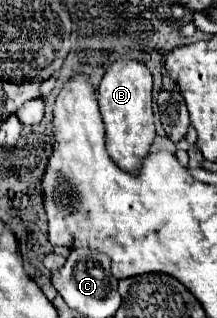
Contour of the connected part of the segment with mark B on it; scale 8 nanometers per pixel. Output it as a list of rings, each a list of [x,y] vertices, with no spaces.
[[[118,60],[114,62],[98,88],[98,106],[106,128],[106,150],[110,158],[130,174],[138,174],[142,158],[148,156],[154,142],[154,116],[152,116],[152,74],[142,62]]]

